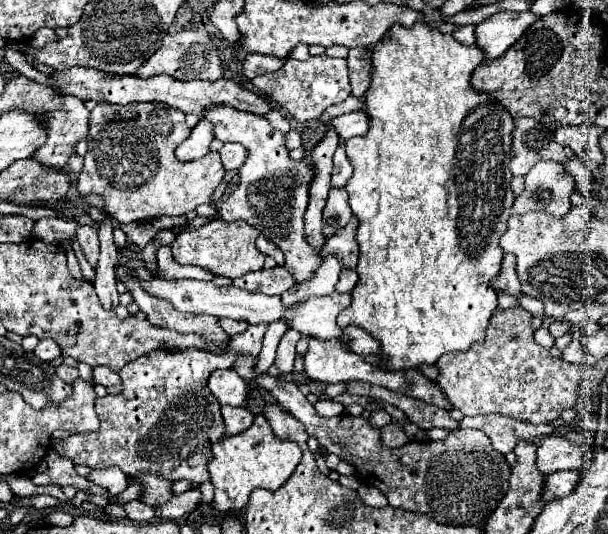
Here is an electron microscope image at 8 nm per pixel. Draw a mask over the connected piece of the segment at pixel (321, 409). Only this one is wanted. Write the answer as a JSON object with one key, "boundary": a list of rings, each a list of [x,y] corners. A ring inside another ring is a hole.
{"boundary":[[[317,400],[315,402],[315,412],[319,416],[325,416],[325,418],[339,416],[339,414],[343,414],[343,410],[345,410],[343,404],[337,404],[337,402],[331,402],[331,400]]]}

